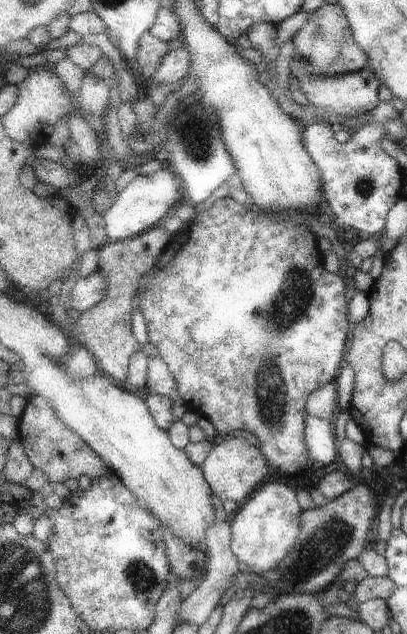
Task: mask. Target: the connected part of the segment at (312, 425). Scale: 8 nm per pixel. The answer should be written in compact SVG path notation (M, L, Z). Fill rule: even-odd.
M308 415L305 439L310 456L326 471L333 469L339 459L334 424L330 421Z

